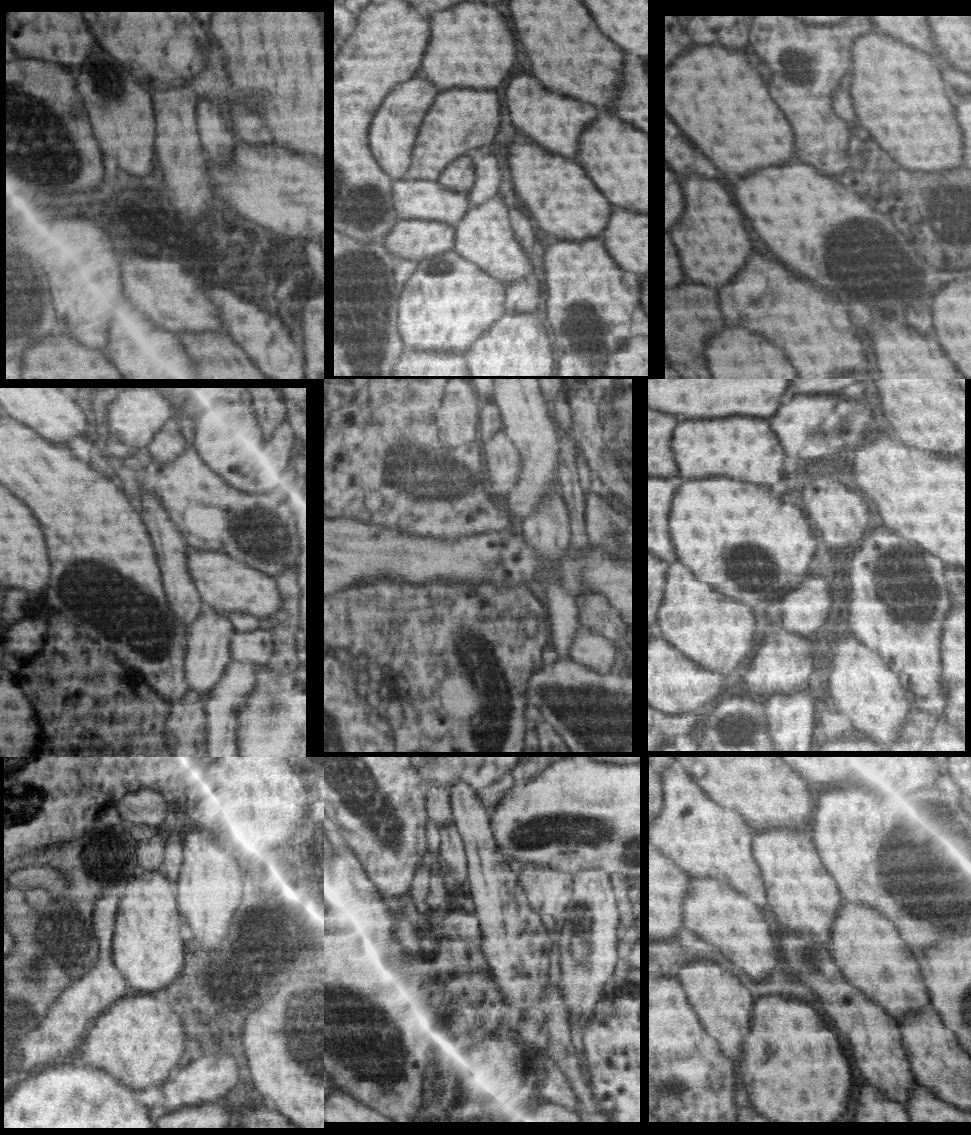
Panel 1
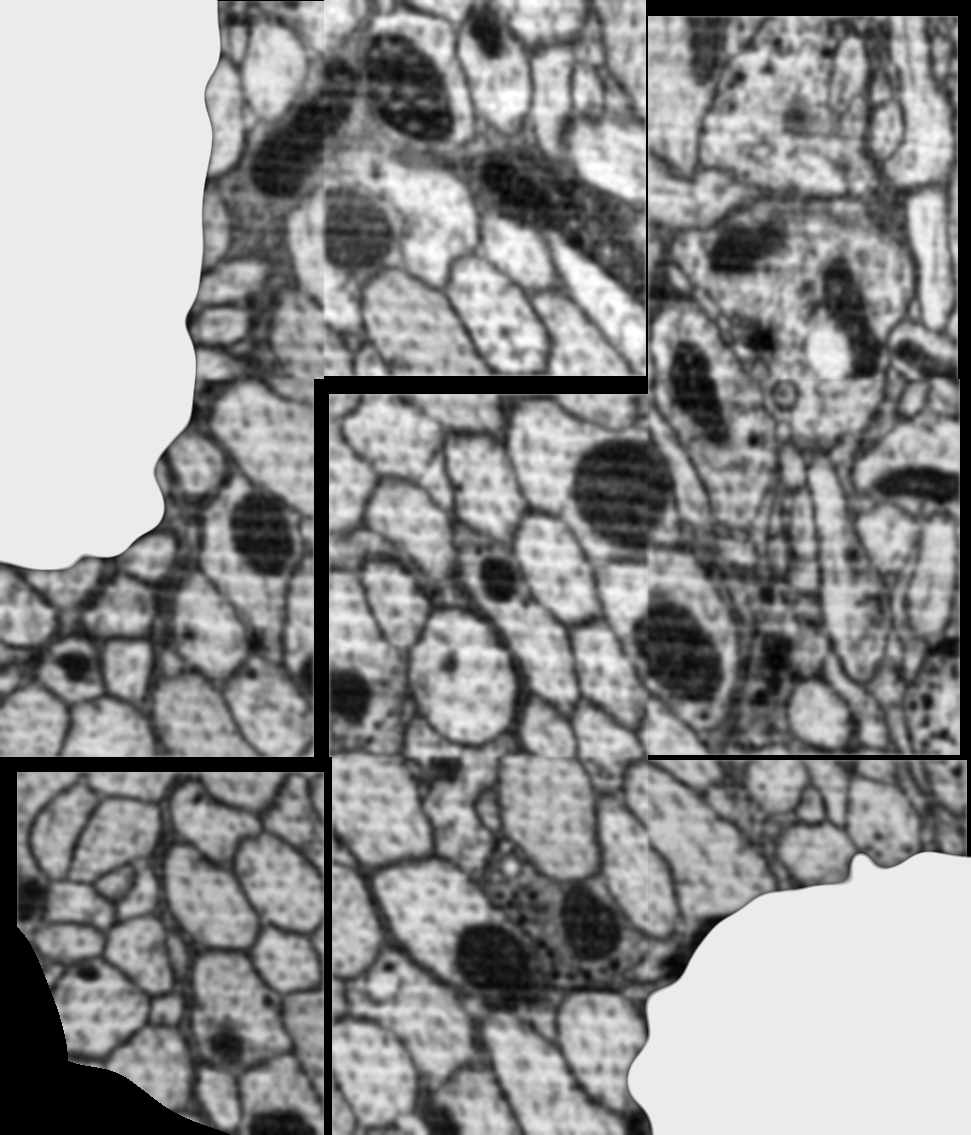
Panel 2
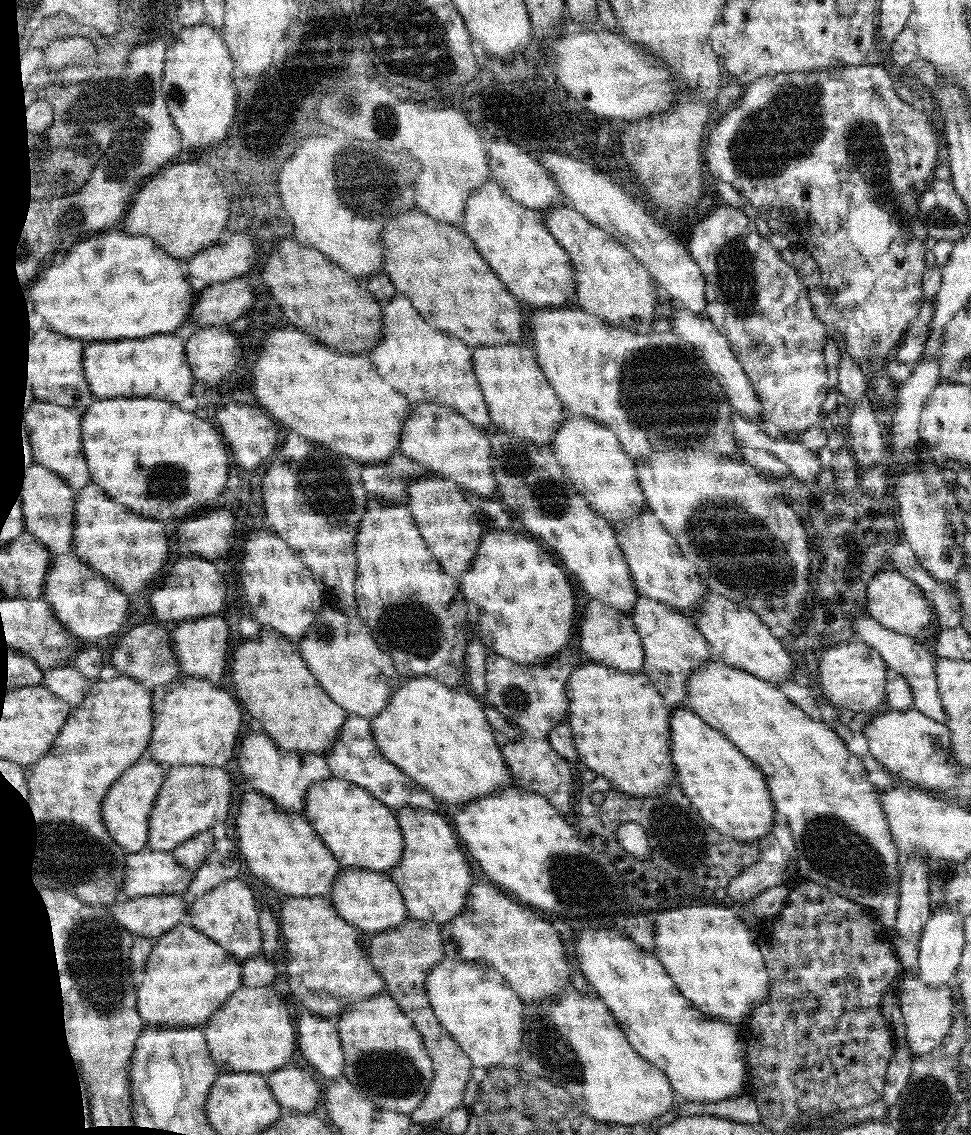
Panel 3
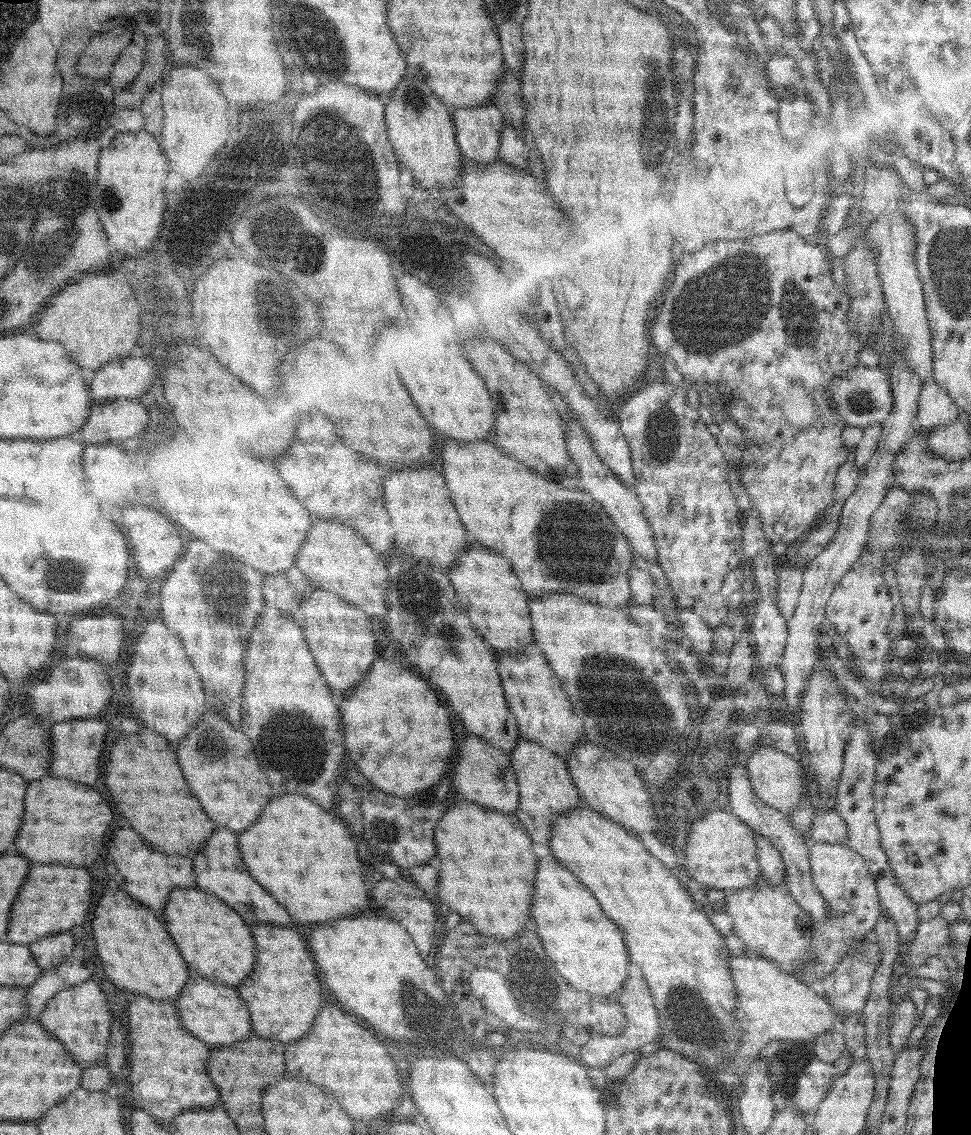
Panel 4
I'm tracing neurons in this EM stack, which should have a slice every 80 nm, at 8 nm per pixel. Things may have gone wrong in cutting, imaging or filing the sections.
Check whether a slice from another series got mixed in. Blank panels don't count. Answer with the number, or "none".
none

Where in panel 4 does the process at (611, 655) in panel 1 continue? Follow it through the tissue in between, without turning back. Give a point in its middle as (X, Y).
(936, 408)

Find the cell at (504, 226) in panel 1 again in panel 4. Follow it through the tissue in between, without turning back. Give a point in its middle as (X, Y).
(79, 1017)

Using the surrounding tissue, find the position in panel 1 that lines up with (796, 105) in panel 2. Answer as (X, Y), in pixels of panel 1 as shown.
(405, 458)

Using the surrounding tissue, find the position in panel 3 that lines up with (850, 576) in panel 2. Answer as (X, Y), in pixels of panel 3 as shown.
(918, 465)

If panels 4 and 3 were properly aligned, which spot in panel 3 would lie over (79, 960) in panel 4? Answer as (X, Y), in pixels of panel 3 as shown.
(220, 863)

